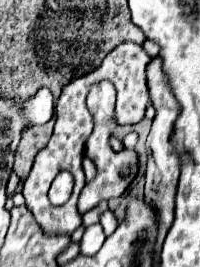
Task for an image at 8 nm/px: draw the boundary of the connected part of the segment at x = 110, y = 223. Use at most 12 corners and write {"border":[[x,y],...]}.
{"border":[[105,210],[99,216],[99,224],[105,234],[117,228],[113,212]]}

